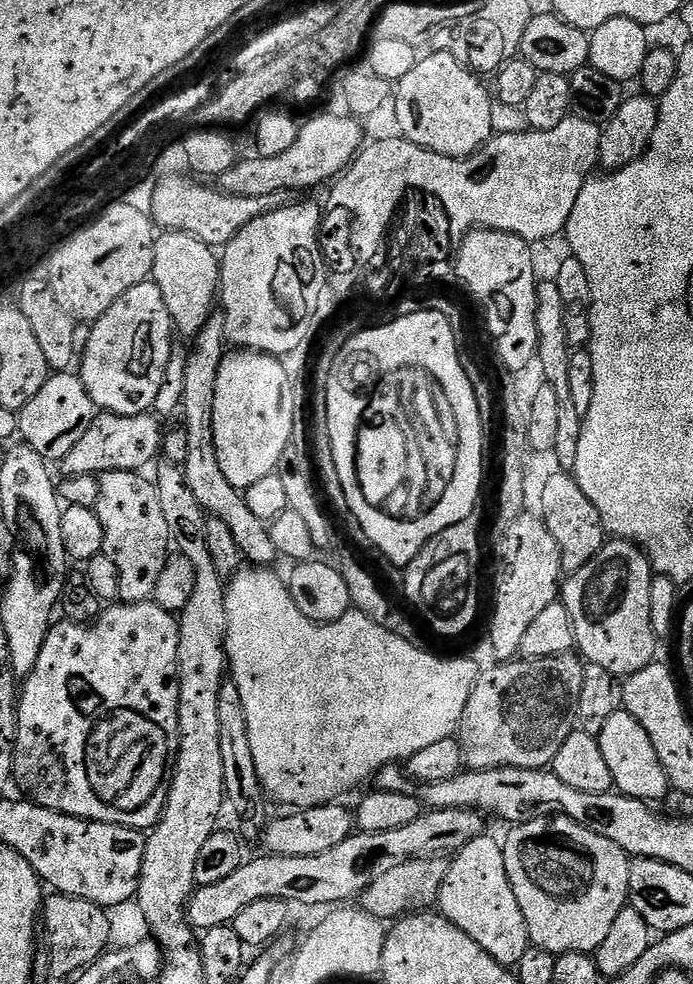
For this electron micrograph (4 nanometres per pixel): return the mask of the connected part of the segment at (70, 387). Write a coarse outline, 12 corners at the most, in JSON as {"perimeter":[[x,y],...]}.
{"perimeter":[[49,375],[19,435],[63,461],[98,415],[79,375]]}

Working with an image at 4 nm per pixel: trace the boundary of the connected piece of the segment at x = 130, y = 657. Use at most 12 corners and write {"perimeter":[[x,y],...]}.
{"perimeter":[[56,622],[23,681],[14,784],[155,828],[180,745],[180,622]]}

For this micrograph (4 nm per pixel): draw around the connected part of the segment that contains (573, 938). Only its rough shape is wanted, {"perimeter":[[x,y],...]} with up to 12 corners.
{"perimeter":[[549,814],[503,837],[535,947],[595,953],[630,857]]}

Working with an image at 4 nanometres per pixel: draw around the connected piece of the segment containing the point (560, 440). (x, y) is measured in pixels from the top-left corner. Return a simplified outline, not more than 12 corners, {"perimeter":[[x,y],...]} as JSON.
{"perimeter":[[537,285],[538,366],[558,397],[555,467],[575,469],[584,418],[570,389],[564,307]]}

